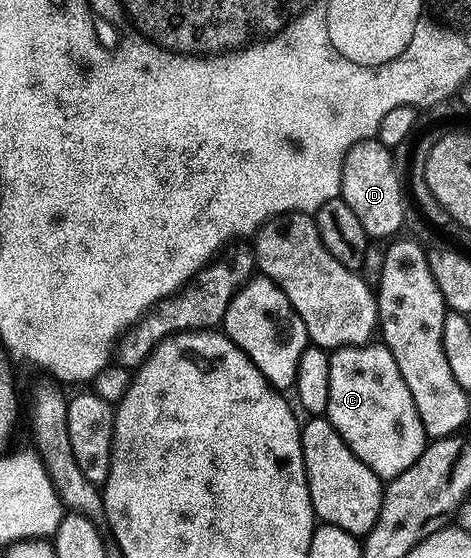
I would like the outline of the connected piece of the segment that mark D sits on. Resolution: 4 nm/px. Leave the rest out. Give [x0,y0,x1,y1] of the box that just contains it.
[339,138,405,238]

